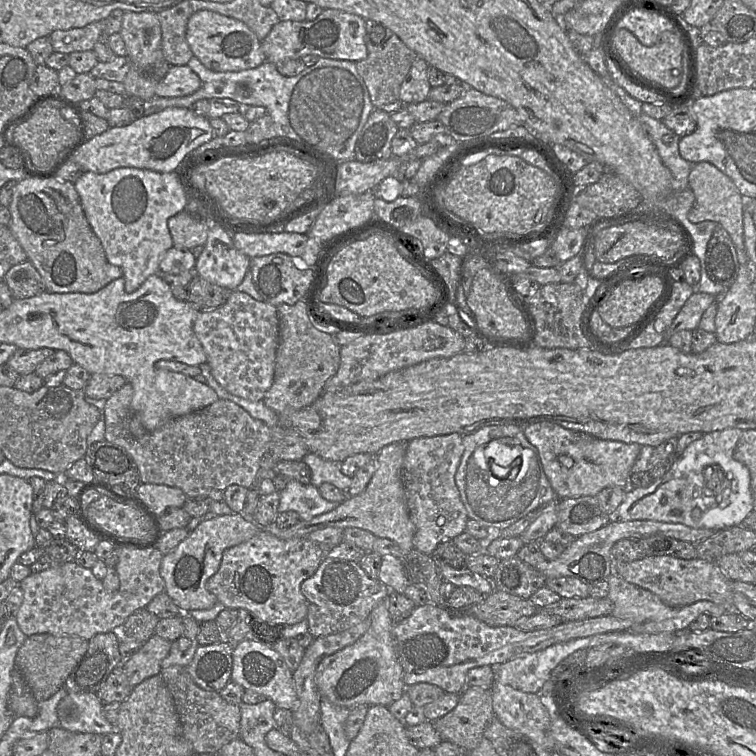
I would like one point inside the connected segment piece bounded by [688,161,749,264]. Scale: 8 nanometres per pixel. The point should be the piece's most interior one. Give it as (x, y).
(717, 198)

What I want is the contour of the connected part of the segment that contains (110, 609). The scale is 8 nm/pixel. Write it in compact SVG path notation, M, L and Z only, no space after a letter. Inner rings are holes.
M119 548L115 566L119 577L116 592L107 591L91 569L74 561L54 563L46 570L32 573L19 582L23 600L15 616L18 627L27 637L50 634L80 637L87 641L96 634L118 632L133 612L146 608L156 595L165 591L165 583L160 575L162 558L163 554L157 548Z

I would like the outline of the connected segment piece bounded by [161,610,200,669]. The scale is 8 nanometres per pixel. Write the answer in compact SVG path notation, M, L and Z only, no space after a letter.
M180 610L180 615L184 624L183 634L172 642L171 649L162 662L161 669L174 665L187 667L199 646L197 635L199 633L200 623L198 623L189 613L183 613Z

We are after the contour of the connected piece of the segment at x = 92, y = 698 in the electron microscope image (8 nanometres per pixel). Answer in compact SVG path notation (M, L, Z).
M94 693L67 694L57 706L58 725L70 732L105 735L115 731L103 715L103 703Z

